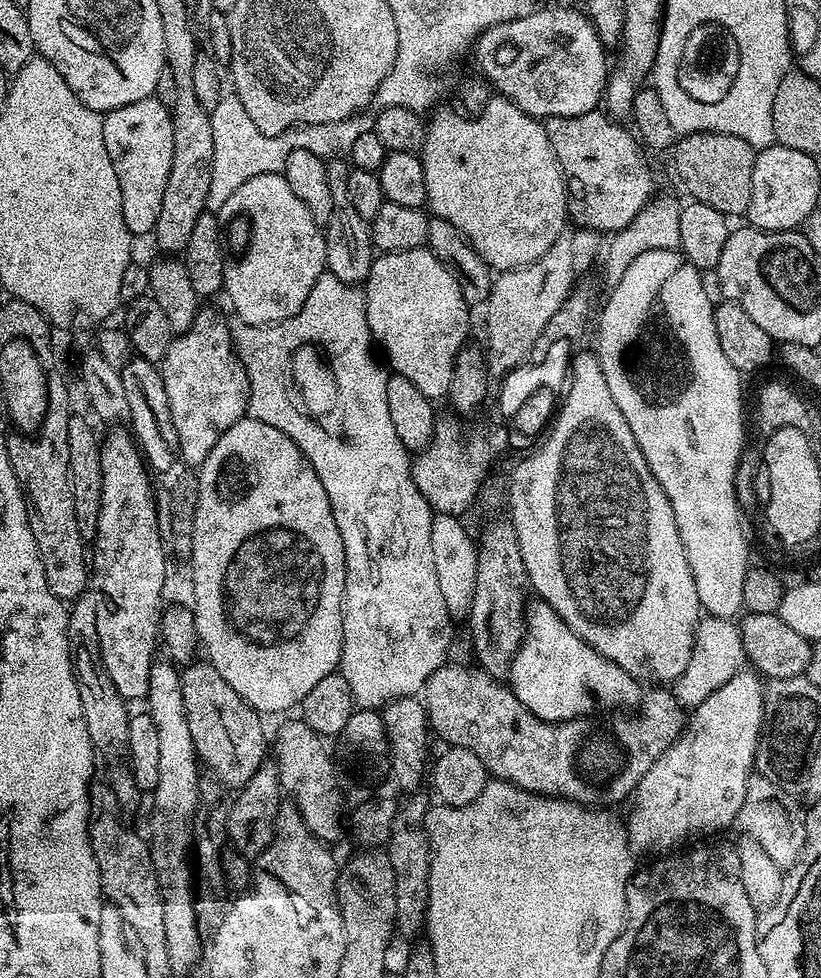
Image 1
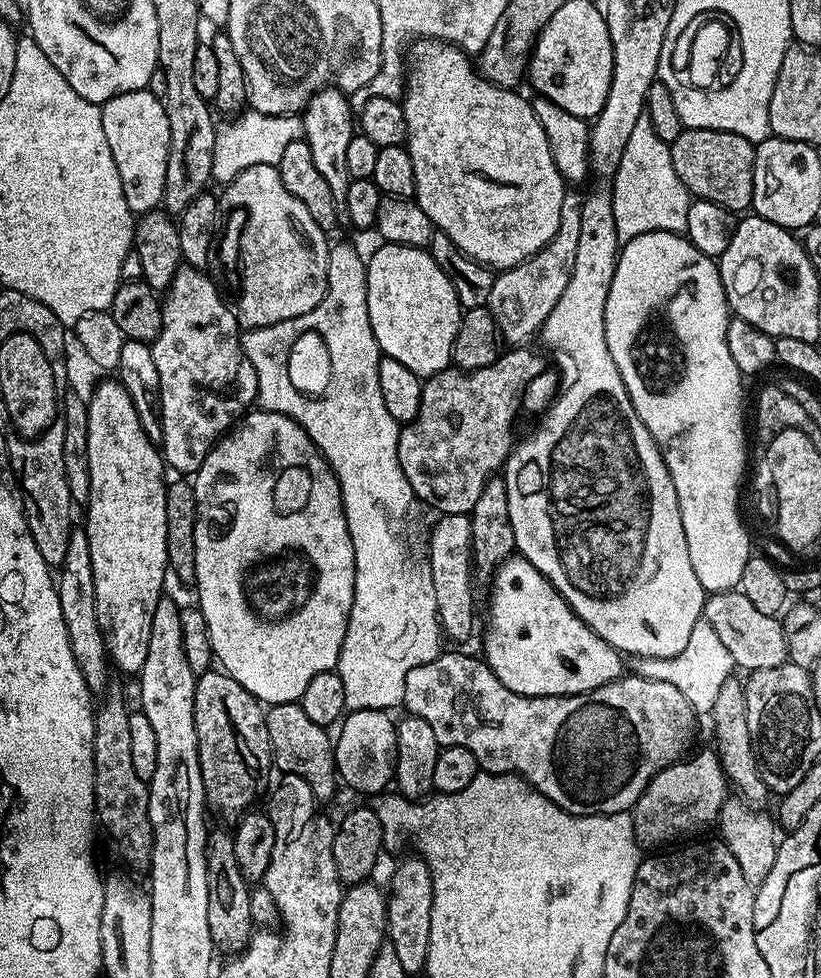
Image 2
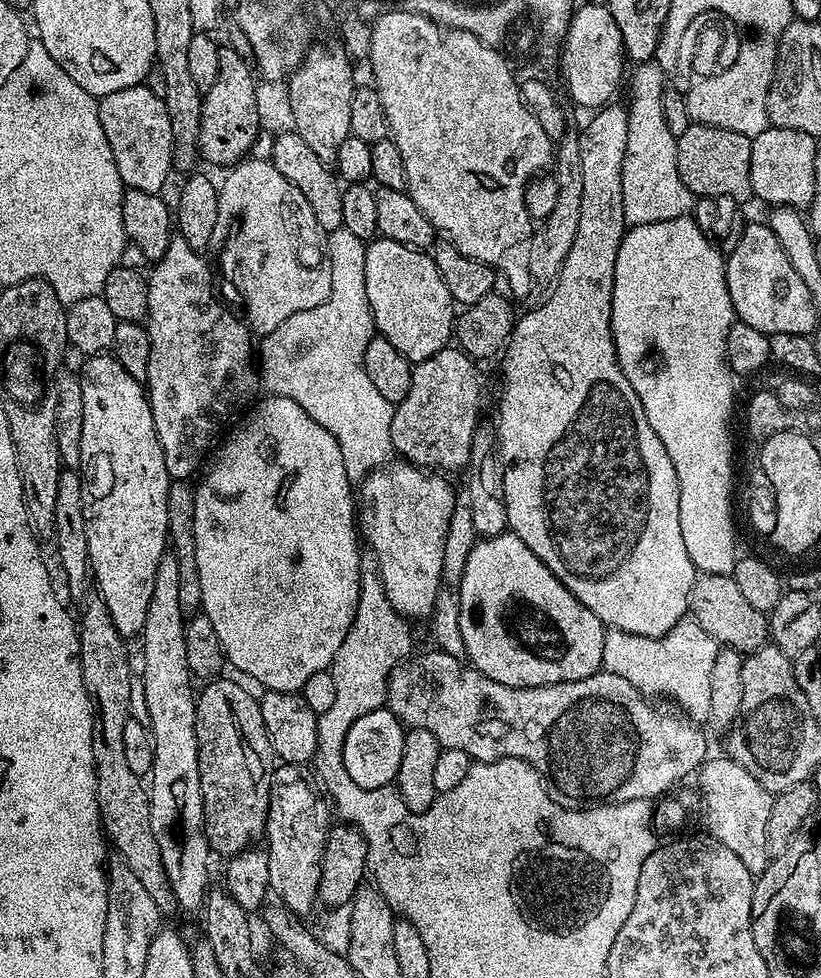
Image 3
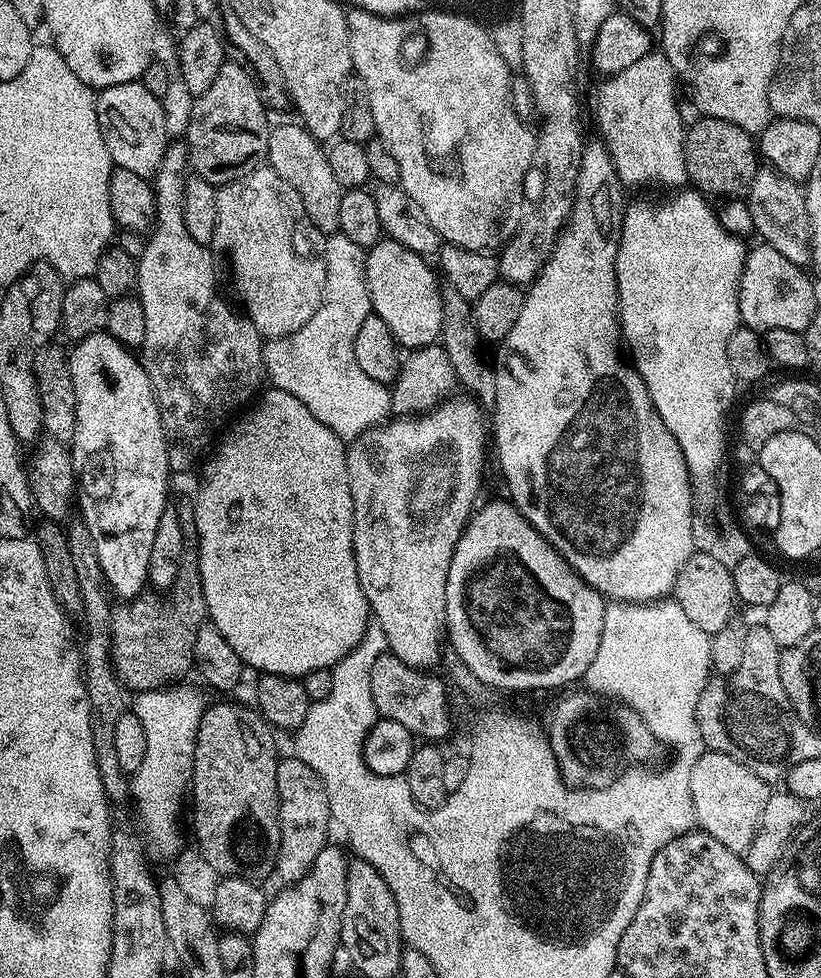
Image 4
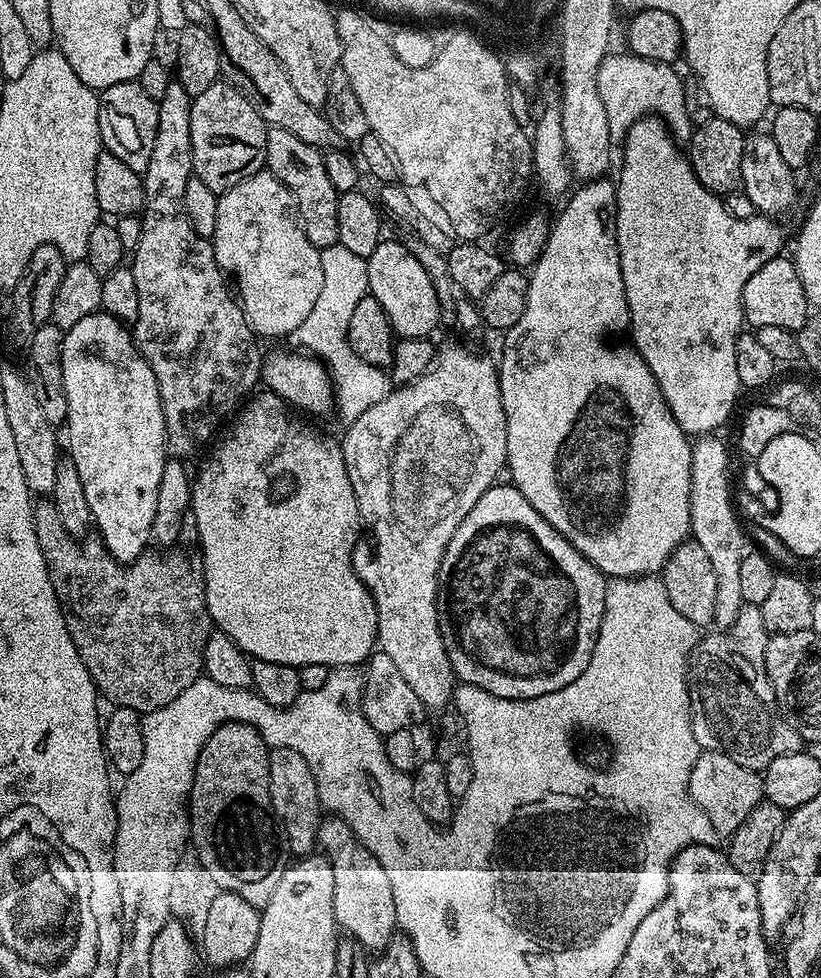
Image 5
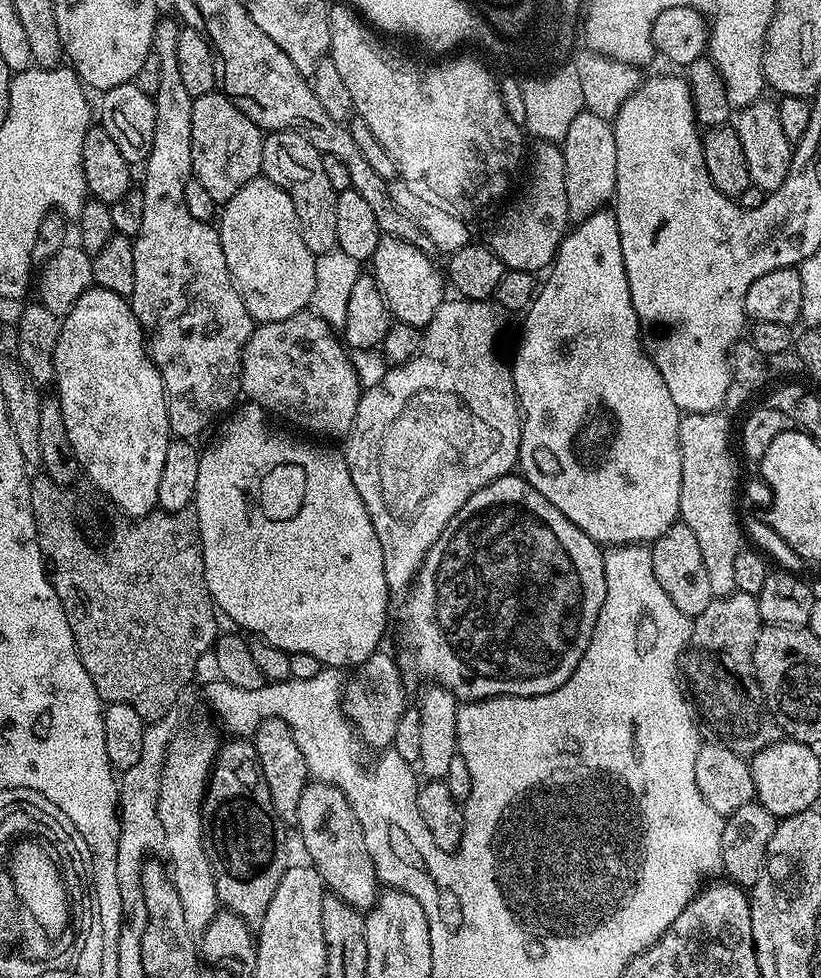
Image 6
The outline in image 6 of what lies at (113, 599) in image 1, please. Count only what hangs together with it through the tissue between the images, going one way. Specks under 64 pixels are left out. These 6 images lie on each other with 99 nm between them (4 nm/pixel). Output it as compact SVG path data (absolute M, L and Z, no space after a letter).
M95 286L86 289L61 319L58 342L54 346L54 370L54 392L62 406L70 446L74 446L83 475L88 475L109 496L107 499L117 513L128 518L148 515L157 507L158 482L162 479L170 431L164 383L148 356L144 331L132 312L131 303L114 294L114 290Z

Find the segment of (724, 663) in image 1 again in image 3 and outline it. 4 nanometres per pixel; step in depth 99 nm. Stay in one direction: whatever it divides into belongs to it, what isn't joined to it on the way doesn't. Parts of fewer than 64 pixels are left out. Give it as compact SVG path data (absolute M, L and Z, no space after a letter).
M685 618L665 636L609 631L604 638L603 667L626 678L645 694L673 696L691 719L704 722L710 717L710 670L714 667L717 651L716 640L710 638L710 634L706 634L695 620Z

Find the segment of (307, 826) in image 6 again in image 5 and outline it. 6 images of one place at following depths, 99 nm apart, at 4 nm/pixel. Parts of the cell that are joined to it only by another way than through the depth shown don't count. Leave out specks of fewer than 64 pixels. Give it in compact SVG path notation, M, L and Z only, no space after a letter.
M332 814L321 819L316 835L318 848L328 857L330 870L334 870L334 918L351 939L357 940L366 950L383 950L397 931L394 890L390 890L390 878L382 870L382 862L366 850L366 846L354 834L352 827L339 816Z

